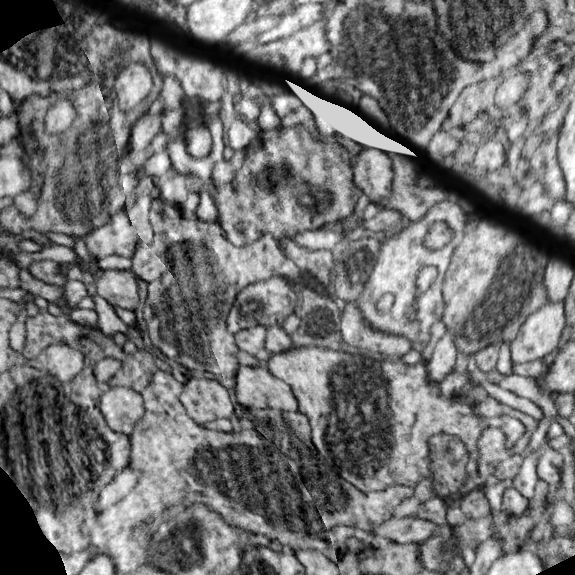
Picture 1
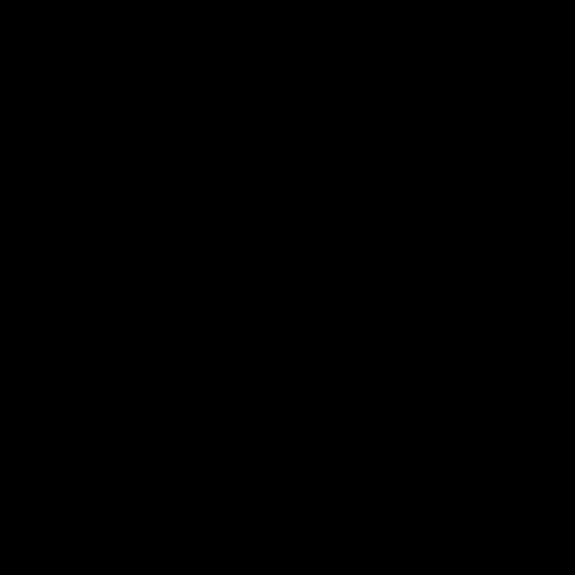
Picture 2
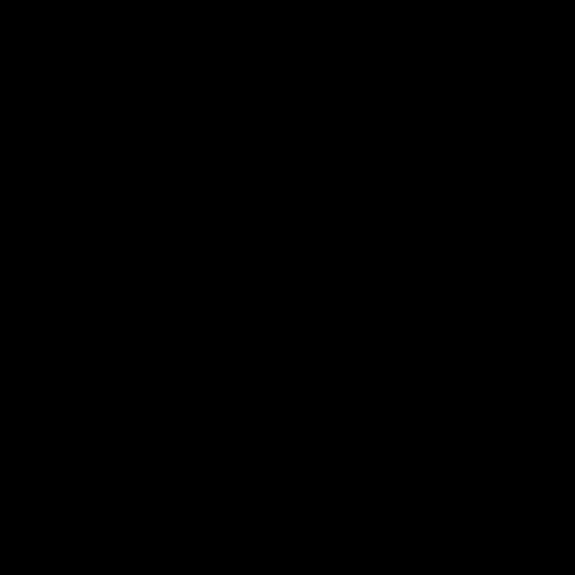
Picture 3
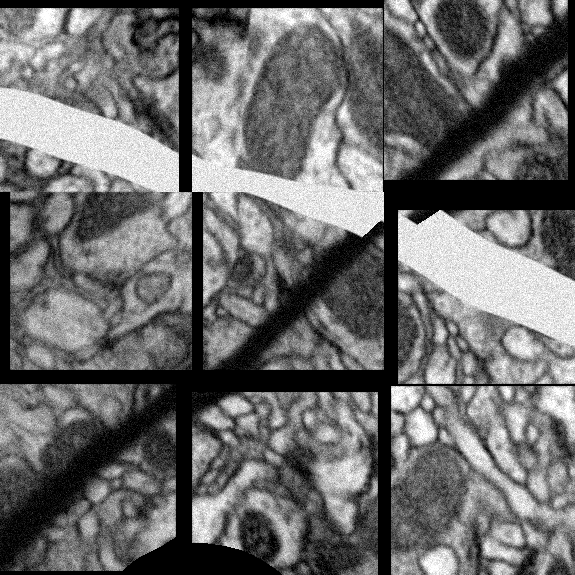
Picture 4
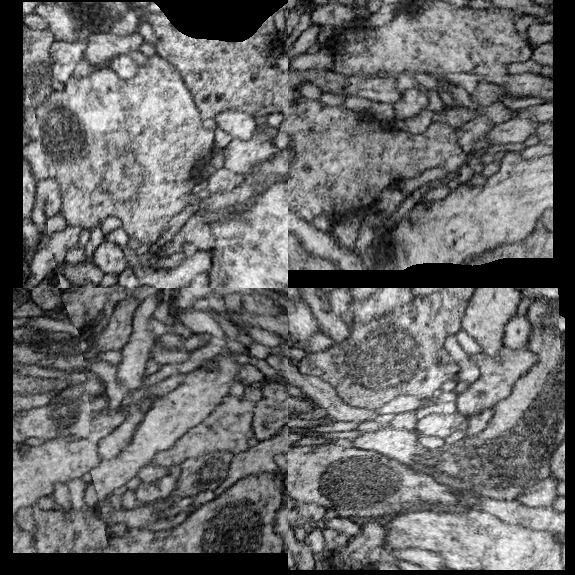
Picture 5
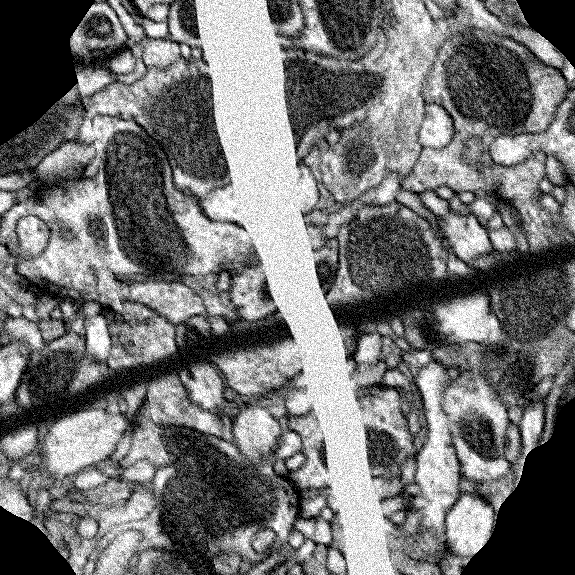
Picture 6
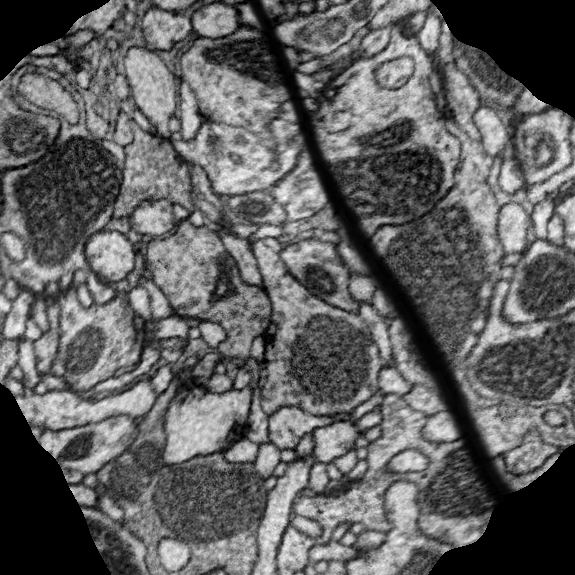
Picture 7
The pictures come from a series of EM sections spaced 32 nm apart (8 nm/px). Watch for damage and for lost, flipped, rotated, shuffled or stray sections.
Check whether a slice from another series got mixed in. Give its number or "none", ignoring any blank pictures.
5

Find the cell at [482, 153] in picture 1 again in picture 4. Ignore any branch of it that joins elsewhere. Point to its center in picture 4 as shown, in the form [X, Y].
[38, 354]

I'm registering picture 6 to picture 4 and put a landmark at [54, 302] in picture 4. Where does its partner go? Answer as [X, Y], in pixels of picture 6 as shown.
[64, 433]

